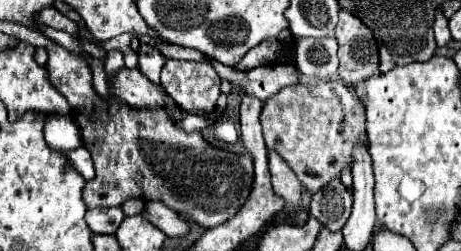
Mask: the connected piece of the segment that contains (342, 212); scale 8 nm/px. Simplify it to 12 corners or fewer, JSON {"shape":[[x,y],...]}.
{"shape":[[341,179],[313,195],[321,225],[341,231],[351,215],[353,193]]}

